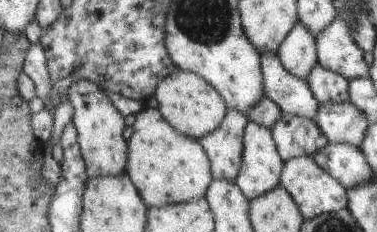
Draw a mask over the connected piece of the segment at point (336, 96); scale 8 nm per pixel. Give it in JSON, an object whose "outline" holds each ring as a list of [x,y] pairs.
{"outline":[[[319,63],[311,69],[305,81],[319,104],[350,100],[348,80],[339,73],[322,67]]]}

